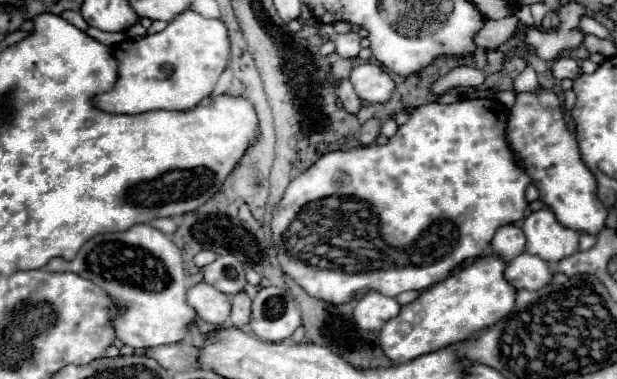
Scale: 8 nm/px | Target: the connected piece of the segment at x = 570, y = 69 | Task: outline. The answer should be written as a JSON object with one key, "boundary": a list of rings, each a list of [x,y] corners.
{"boundary":[[[563,56],[563,58],[557,58],[555,60],[555,66],[553,66],[553,76],[563,80],[563,78],[577,78],[577,74],[581,74],[581,68],[579,68],[579,62],[575,58],[569,58],[569,56]]]}

